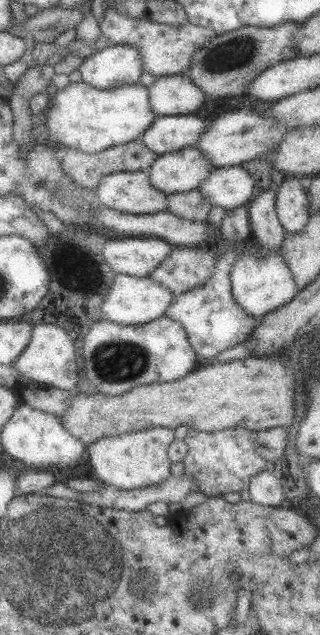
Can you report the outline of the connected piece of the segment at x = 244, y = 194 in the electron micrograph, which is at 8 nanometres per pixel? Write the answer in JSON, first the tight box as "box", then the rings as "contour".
{"box":[197,165,253,210],"contour":[[[240,165],[216,167],[197,190],[209,204],[231,210],[249,203],[253,178]]]}

